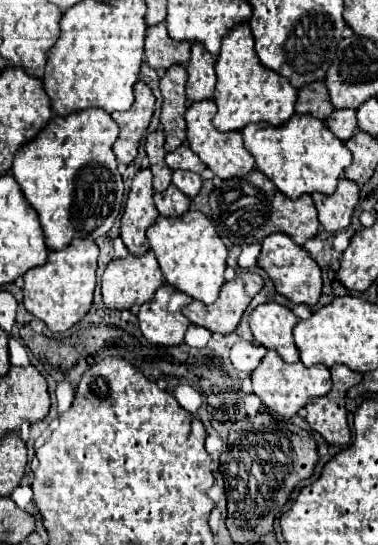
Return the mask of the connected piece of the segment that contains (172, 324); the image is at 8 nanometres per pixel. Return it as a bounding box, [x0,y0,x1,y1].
[139,284,189,346]

